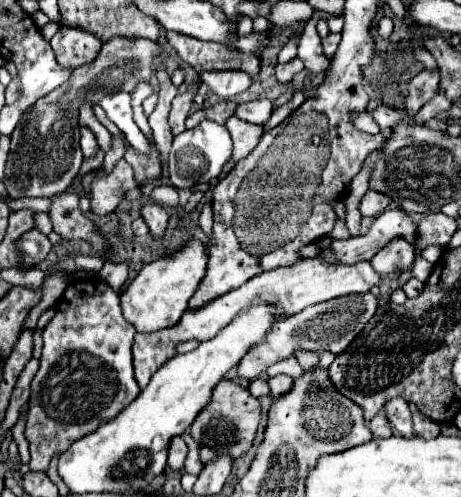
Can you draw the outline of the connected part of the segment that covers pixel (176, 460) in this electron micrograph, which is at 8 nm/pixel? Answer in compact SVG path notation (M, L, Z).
M172 437L170 447L168 447L168 467L172 469L182 469L182 463L186 459L186 443L182 437Z

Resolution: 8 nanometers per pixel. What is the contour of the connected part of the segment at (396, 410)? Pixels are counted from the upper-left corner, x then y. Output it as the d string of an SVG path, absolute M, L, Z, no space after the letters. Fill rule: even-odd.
M392 399L386 403L386 415L388 415L388 421L390 425L406 439L416 439L416 433L414 433L414 427L412 427L412 411L408 407L406 401L402 399Z

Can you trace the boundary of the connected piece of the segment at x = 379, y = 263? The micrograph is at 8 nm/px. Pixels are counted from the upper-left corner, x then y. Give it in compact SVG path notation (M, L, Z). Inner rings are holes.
M394 237L382 251L378 251L370 265L378 273L390 273L390 271L404 271L414 261L414 247L404 237Z

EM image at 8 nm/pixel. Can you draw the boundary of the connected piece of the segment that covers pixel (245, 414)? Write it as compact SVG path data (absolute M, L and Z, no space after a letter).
M222 379L214 387L210 403L196 415L188 433L190 433L190 437L198 439L198 443L208 445L208 447L222 451L222 453L230 453L236 459L250 449L254 435L256 435L256 429L258 429L258 423L260 423L258 399L254 399L242 385L228 381L228 379Z

